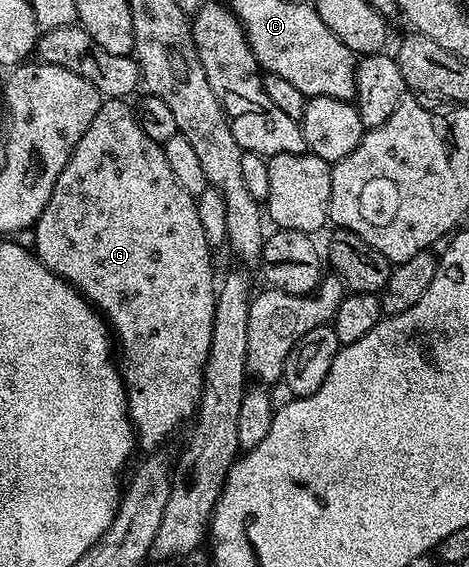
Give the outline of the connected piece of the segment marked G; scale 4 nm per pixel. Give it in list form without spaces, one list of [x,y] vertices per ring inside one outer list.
[[[124,98],[105,99],[101,104],[99,113],[95,113],[95,121],[91,121],[91,125],[87,129],[87,133],[83,133],[83,137],[79,141],[79,145],[75,145],[73,156],[67,161],[67,165],[63,169],[63,173],[59,173],[59,177],[55,181],[55,189],[51,193],[51,197],[47,201],[47,205],[43,209],[43,213],[38,217],[36,223],[31,228],[31,236],[33,235],[33,243],[31,242],[32,250],[35,252],[42,265],[49,271],[54,271],[60,279],[66,279],[71,286],[76,287],[94,308],[103,316],[106,324],[111,328],[112,334],[115,336],[116,342],[119,344],[119,355],[125,358],[126,367],[123,367],[123,378],[125,380],[125,397],[129,404],[129,417],[133,420],[133,430],[135,432],[136,442],[139,444],[142,452],[153,453],[158,450],[157,447],[172,431],[177,431],[185,422],[188,424],[190,420],[197,414],[198,407],[201,406],[201,391],[205,388],[205,362],[209,356],[211,349],[211,335],[213,333],[213,318],[215,317],[215,301],[217,300],[217,292],[215,290],[215,275],[213,279],[213,255],[211,245],[207,241],[207,237],[203,233],[203,225],[199,221],[199,213],[197,212],[197,200],[194,196],[187,193],[187,189],[183,189],[183,185],[179,185],[179,181],[175,181],[175,173],[171,173],[171,165],[167,165],[167,157],[165,156],[165,148],[160,143],[151,141],[151,137],[147,137],[147,133],[143,133],[143,129],[137,120],[136,110],[132,106],[129,107],[128,102]]]

